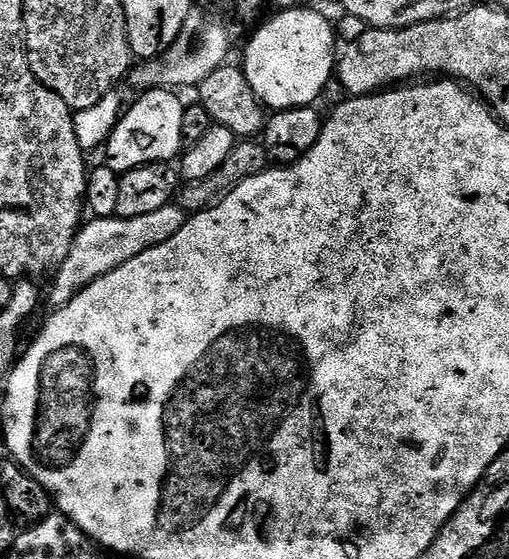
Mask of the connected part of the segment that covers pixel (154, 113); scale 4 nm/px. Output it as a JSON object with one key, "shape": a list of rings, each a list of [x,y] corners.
{"shape":[[[156,87],[139,95],[132,105],[130,102],[129,108],[115,124],[115,130],[105,146],[105,163],[114,173],[122,175],[158,161],[171,163],[180,156],[184,148],[181,123],[185,101],[175,93],[178,92],[167,87]]]}

